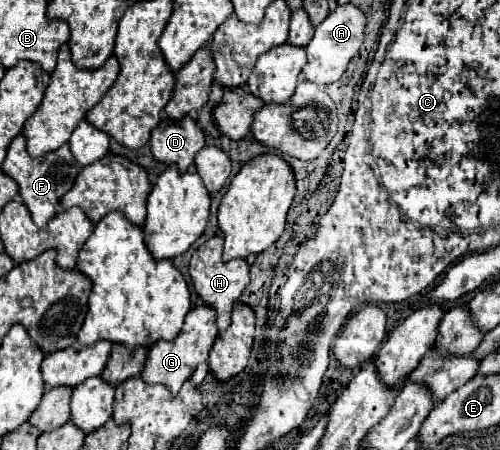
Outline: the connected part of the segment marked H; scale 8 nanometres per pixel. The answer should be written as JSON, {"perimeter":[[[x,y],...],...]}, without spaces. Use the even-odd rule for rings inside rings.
{"perimeter":[[[222,235],[208,239],[202,247],[196,249],[196,253],[192,255],[190,265],[188,265],[188,273],[192,277],[194,291],[204,301],[204,305],[216,309],[216,325],[220,331],[230,325],[232,305],[238,301],[238,297],[242,295],[242,291],[246,289],[246,285],[250,281],[250,267],[246,261],[234,259],[234,261],[222,263],[222,243],[224,243]]]}

